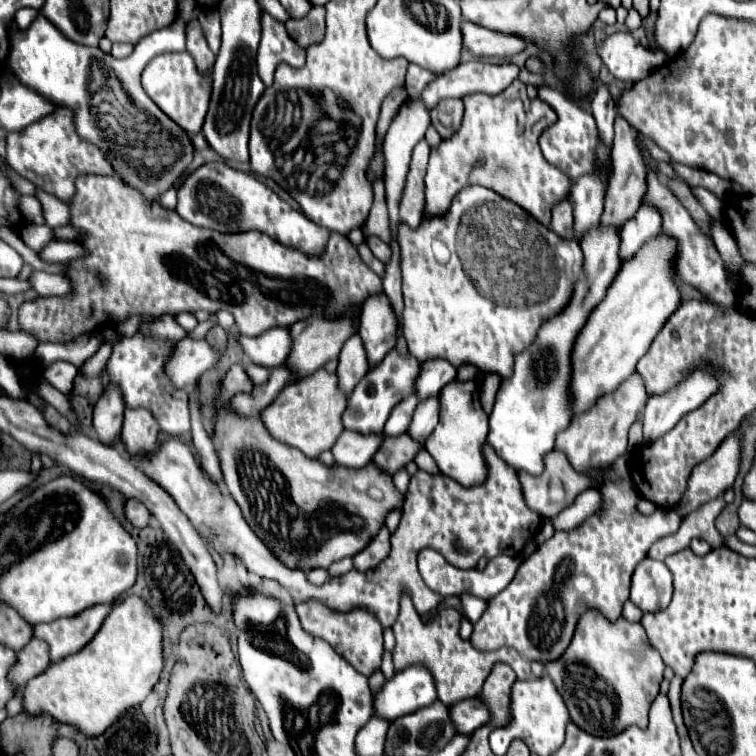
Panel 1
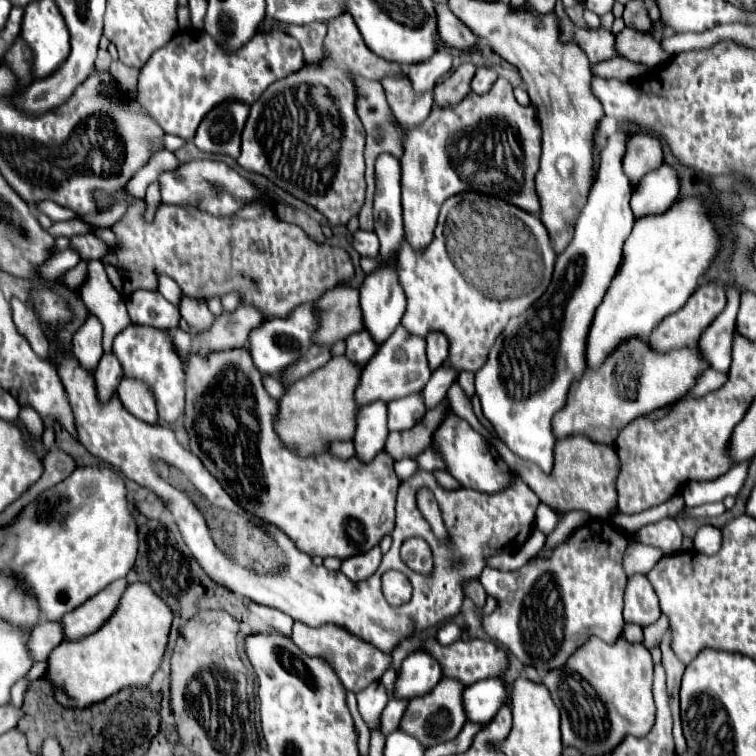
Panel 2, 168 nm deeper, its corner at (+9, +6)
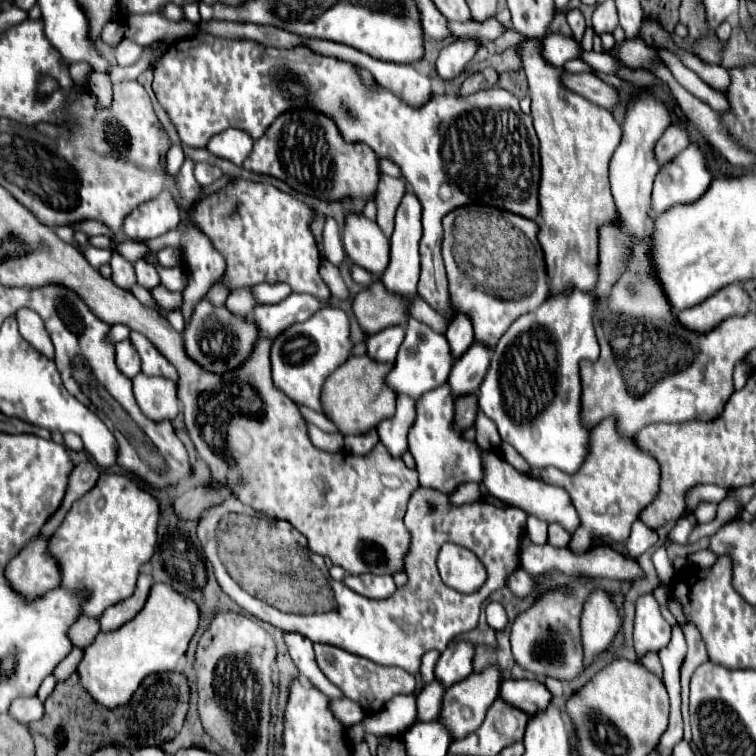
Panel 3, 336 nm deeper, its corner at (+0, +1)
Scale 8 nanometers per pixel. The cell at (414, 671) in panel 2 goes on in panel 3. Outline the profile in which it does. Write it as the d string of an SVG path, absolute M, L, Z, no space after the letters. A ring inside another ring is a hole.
M454 640L450 646L440 654L436 664L436 680L442 680L446 688L450 688L454 682L460 682L468 674L472 674L472 660L474 660L476 648L472 642L466 640Z

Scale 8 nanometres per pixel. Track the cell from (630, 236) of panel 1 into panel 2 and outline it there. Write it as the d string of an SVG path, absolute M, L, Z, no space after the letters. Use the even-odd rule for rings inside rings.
M663 163L659 169L647 173L635 187L631 195L631 211L635 219L651 213L653 215L665 213L677 199L677 193L679 193L677 173L675 169Z

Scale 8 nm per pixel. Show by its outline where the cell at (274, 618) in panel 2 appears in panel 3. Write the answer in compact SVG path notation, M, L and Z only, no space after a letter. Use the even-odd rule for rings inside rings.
M284 634L286 646L290 650L290 656L294 660L294 664L298 666L300 674L312 682L312 686L318 686L318 690L322 690L322 694L326 694L328 698L342 698L344 694L336 690L336 686L332 682L328 682L328 678L320 672L316 660L314 660L314 650L312 650L312 642L308 638L304 638L302 634Z

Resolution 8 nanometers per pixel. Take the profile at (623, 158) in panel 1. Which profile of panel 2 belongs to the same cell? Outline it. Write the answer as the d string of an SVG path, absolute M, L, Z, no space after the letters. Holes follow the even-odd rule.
M637 133L629 137L625 147L623 171L635 187L649 171L657 169L663 163L663 151L659 139L649 133Z

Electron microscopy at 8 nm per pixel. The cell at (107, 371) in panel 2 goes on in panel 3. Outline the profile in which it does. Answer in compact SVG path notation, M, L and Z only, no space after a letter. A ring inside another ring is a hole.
M130 340L116 344L116 366L128 378L134 378L140 372L140 358L138 358L138 352L134 350Z

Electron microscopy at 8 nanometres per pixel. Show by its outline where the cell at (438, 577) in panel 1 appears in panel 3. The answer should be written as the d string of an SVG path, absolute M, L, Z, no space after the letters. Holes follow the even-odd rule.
M490 602L490 604L486 606L486 620L488 620L488 624L490 624L496 632L502 632L502 630L506 628L506 624L508 624L508 616L506 616L506 610L502 608L502 604Z

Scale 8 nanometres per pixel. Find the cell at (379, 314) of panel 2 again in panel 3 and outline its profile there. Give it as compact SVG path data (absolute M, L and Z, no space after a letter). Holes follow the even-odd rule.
M406 192L398 206L396 228L390 238L390 266L386 268L386 274L382 274L384 286L390 288L394 294L402 294L406 298L412 298L416 294L416 284L420 276L420 254L418 254L420 238L422 238L422 204L414 192Z

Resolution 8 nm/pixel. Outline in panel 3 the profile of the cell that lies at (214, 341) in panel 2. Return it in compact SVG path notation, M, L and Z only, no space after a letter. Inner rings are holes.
M290 294L280 304L260 304L254 308L254 320L258 322L260 336L276 338L282 330L296 322L306 322L312 314L330 306L330 300L320 300L310 294Z

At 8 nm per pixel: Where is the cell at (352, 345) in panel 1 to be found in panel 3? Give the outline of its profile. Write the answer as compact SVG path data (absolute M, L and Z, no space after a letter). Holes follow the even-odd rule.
M390 326L368 336L368 356L378 362L394 362L398 346L404 342L406 330L402 326Z

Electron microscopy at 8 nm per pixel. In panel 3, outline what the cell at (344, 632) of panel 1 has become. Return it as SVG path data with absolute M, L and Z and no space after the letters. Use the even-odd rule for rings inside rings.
M314 644L314 652L316 652L316 662L318 662L320 670L324 672L324 676L334 686L338 686L346 698L358 702L366 716L376 716L384 708L384 704L390 698L394 698L396 694L414 694L416 680L410 674L406 674L404 670L374 664L362 656L334 648L330 644Z

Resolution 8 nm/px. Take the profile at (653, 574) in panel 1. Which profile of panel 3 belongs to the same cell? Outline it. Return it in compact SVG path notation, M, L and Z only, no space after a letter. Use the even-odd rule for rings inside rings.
M652 594L636 600L634 620L634 650L638 660L650 652L658 654L670 642L670 624L662 618L658 602Z

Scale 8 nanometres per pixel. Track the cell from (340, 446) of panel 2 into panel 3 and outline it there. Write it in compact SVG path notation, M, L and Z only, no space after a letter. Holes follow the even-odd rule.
M368 430L360 436L344 436L344 450L356 456L366 456L378 444L378 432Z

